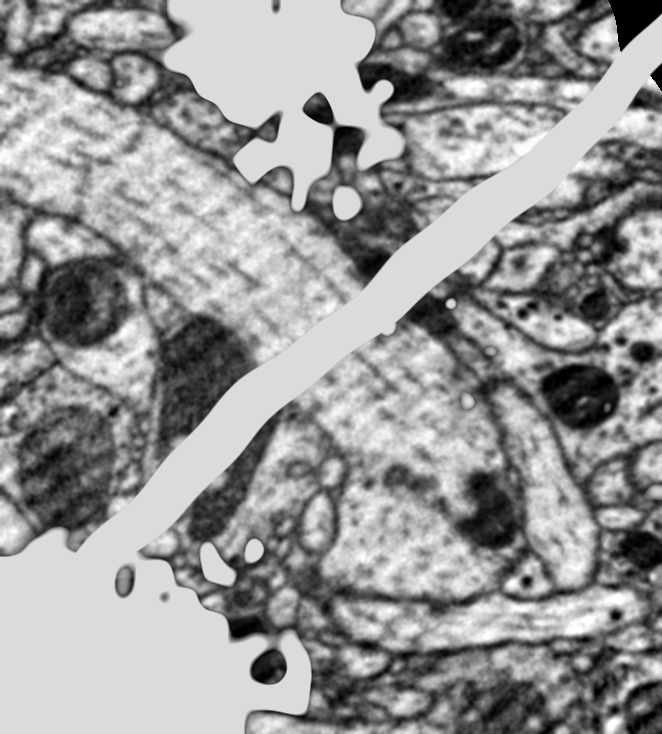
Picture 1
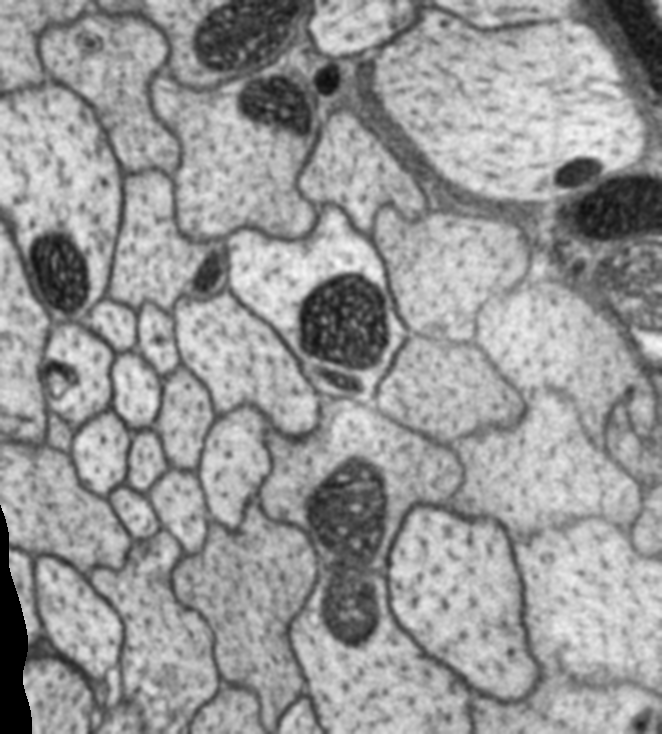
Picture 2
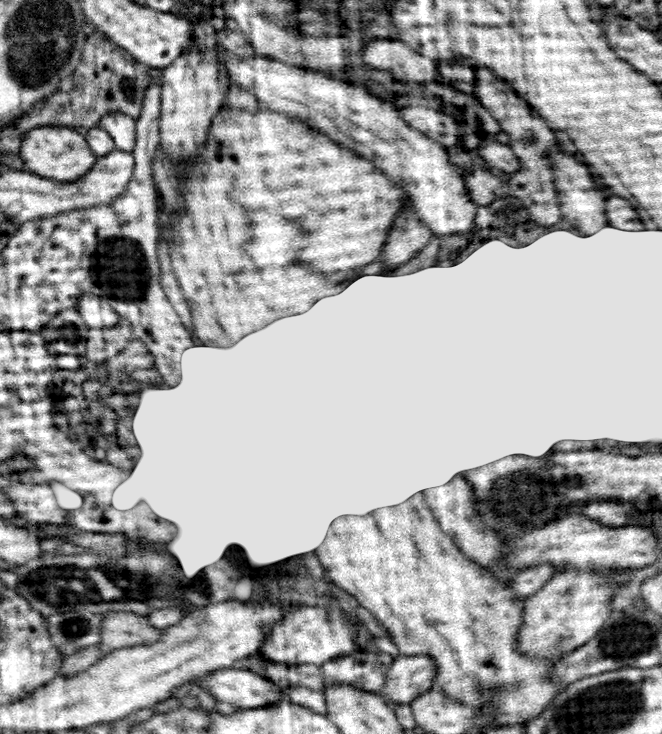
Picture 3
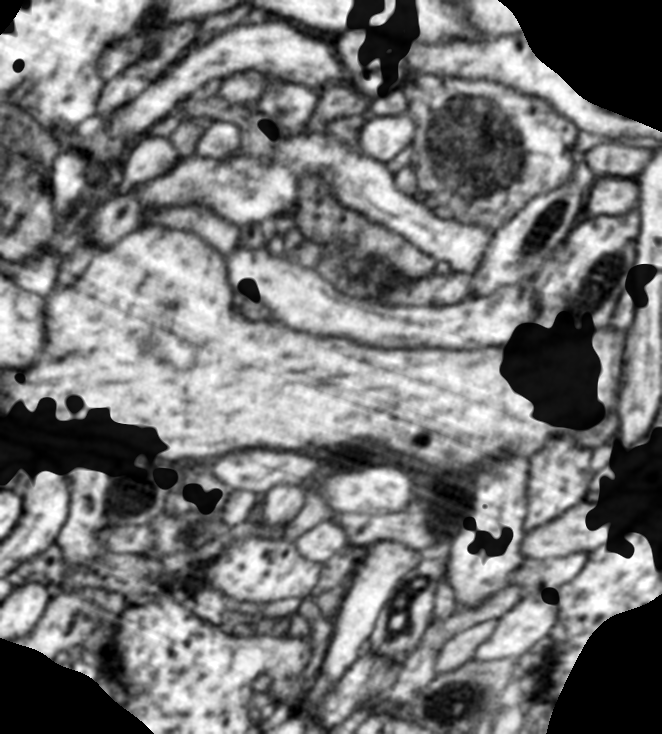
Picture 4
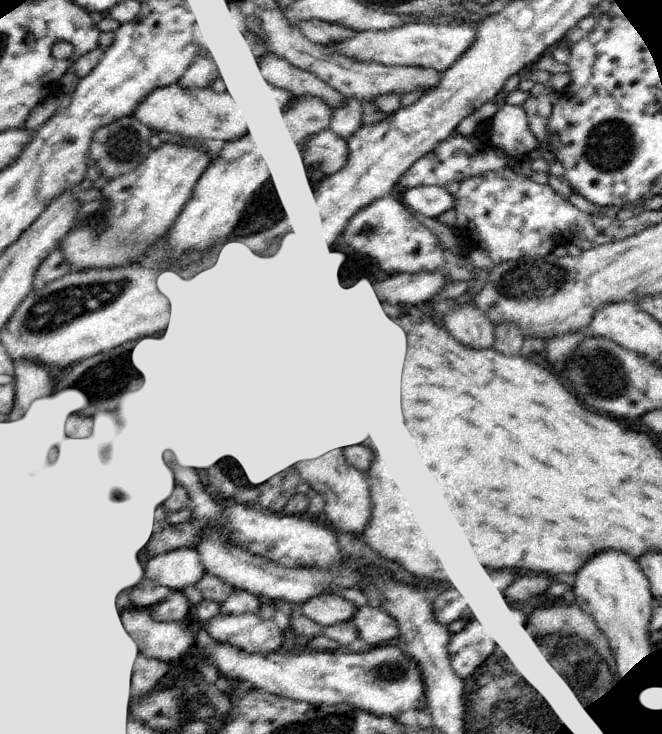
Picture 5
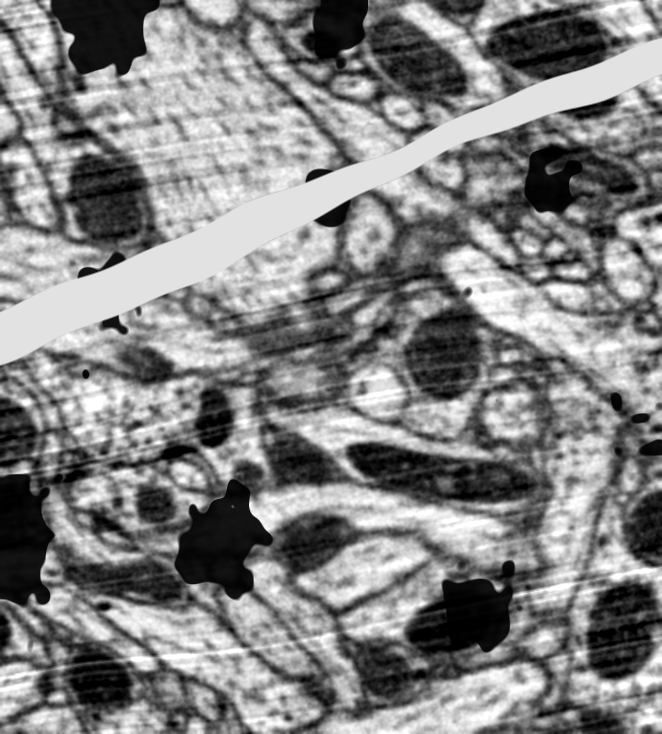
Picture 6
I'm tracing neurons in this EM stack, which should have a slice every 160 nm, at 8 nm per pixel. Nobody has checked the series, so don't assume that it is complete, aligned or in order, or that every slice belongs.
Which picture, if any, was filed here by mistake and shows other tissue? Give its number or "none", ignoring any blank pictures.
2

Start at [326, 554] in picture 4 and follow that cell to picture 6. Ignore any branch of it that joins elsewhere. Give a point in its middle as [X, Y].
[188, 475]

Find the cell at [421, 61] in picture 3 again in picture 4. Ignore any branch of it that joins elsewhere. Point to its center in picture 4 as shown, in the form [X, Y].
[69, 169]

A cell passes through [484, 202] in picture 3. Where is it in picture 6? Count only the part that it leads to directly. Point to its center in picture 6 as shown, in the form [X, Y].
[446, 171]

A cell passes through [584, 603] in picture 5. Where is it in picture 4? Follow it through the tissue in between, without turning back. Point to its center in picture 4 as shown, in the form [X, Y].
[1, 319]

